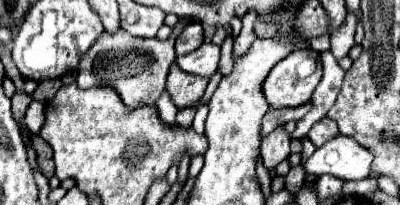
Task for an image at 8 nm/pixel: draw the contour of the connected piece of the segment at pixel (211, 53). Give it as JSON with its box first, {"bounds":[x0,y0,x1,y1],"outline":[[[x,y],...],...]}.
{"bounds":[177,43,221,77],"outline":[[[203,43],[197,51],[177,57],[177,65],[187,73],[205,73],[209,77],[219,67],[219,53],[221,53],[219,45]]]}

